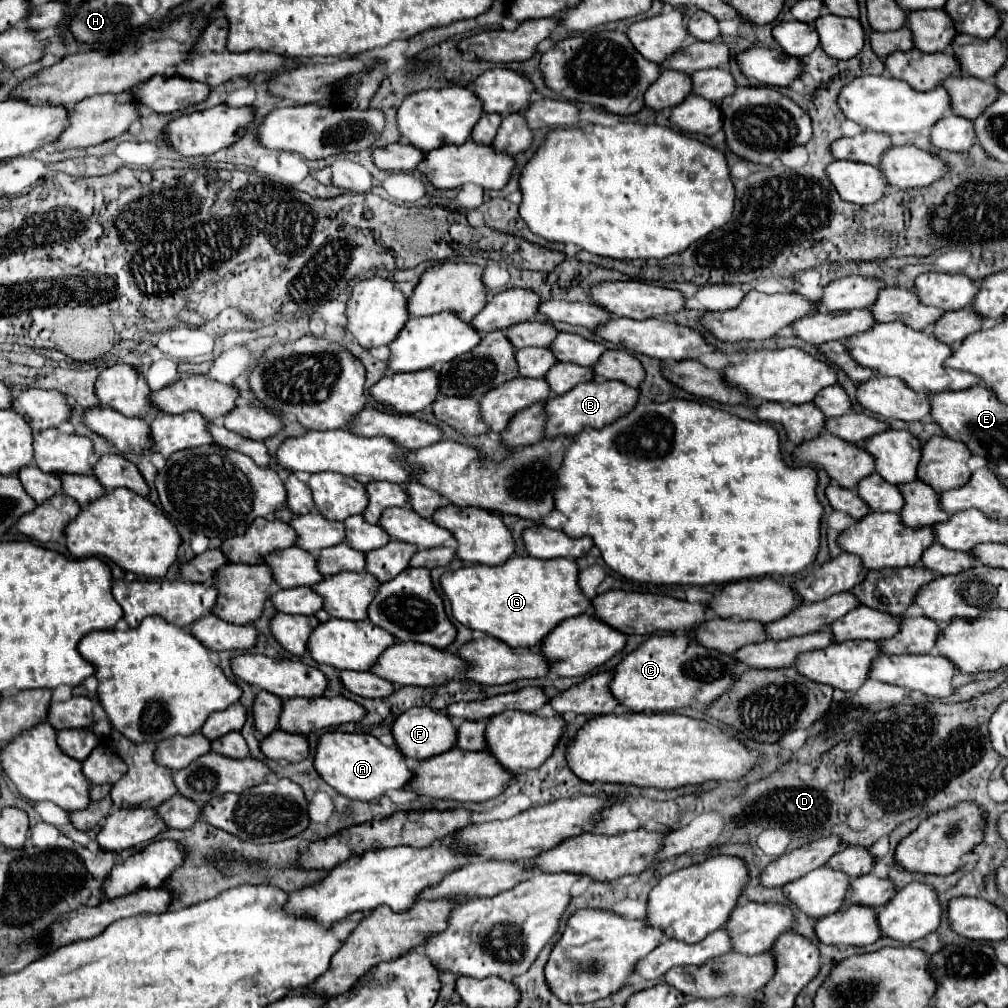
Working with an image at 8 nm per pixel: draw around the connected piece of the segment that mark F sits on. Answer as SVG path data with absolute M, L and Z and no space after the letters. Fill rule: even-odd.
M428 706L410 708L402 716L398 716L398 720L394 722L392 734L402 754L406 758L416 758L416 760L428 760L432 756L438 756L440 752L452 750L458 740L458 728L452 724L450 716L446 712L440 712Z

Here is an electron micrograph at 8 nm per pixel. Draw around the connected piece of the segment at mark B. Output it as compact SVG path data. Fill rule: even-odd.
M604 380L604 382L584 382L572 388L568 394L556 396L546 404L550 410L550 424L546 424L546 438L554 436L576 436L582 432L582 428L604 428L616 422L618 418L630 414L634 410L636 400L640 396L638 388L630 388L624 382L618 380Z

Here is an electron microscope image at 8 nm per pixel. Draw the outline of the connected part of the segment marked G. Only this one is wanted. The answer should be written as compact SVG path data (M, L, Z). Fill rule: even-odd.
M512 556L502 566L464 566L442 576L442 590L450 598L452 614L460 624L486 632L512 648L538 648L550 630L554 630L562 620L586 614L592 606L592 600L586 598L578 586L578 564L570 558L538 560L534 556Z

